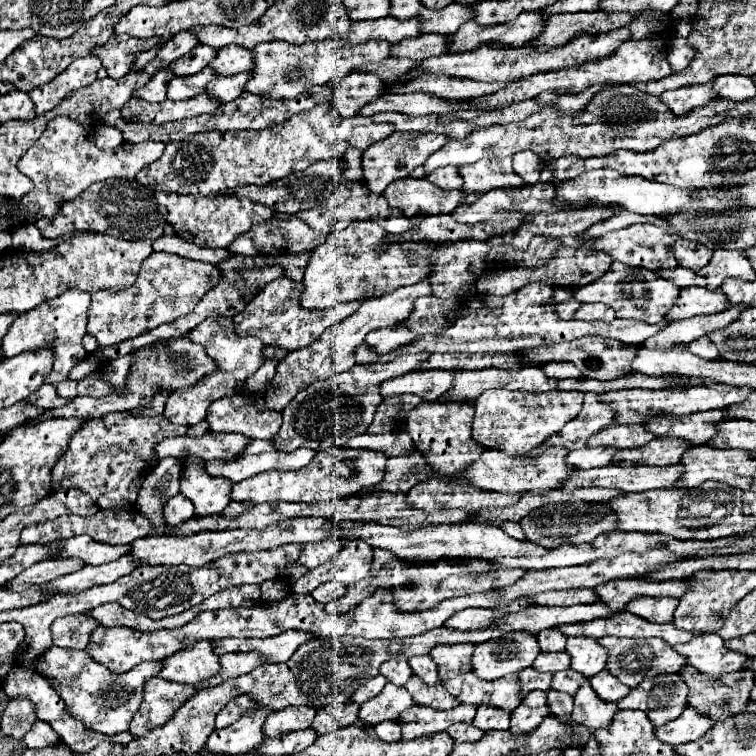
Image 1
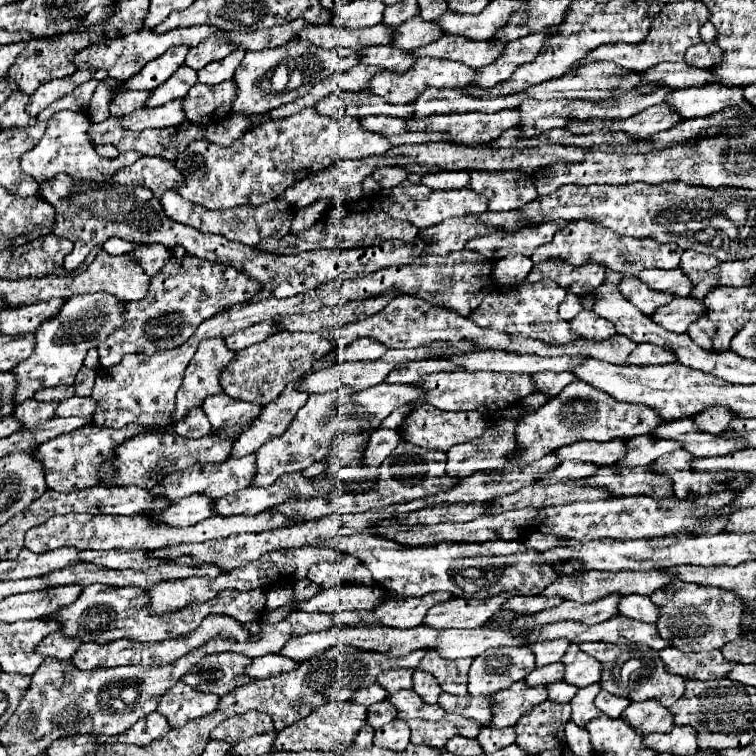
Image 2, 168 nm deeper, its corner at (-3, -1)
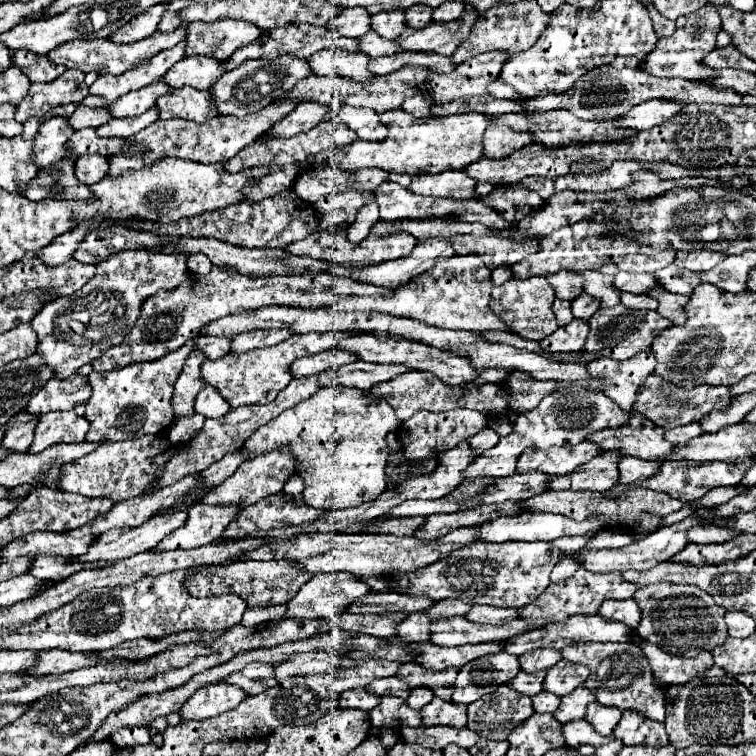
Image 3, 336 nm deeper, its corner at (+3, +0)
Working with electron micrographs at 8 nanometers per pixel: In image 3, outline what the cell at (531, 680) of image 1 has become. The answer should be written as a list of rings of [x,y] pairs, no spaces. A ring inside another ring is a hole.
[[[504,684],[468,706],[468,728],[482,738],[506,740],[508,734],[532,714],[532,698]]]

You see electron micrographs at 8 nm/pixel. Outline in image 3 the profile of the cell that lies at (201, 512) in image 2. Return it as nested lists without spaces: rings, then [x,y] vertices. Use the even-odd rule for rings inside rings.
[[[174,510],[170,514],[154,514],[146,524],[138,528],[114,528],[96,538],[90,550],[78,558],[78,562],[114,562],[130,558],[134,554],[156,548],[168,534],[186,524],[188,510]]]

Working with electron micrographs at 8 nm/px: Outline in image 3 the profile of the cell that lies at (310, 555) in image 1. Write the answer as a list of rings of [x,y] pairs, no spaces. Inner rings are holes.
[[[322,572],[314,574],[294,596],[294,600],[288,602],[288,612],[286,618],[334,618],[346,612],[346,608],[360,596],[368,592],[368,584],[360,582],[352,574],[334,574],[334,572]],[[352,584],[352,586],[350,586]]]

